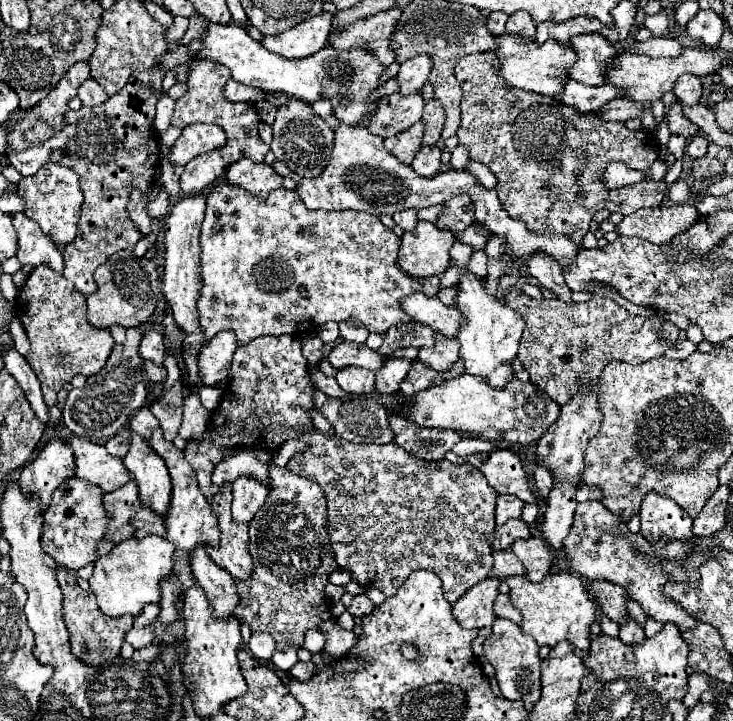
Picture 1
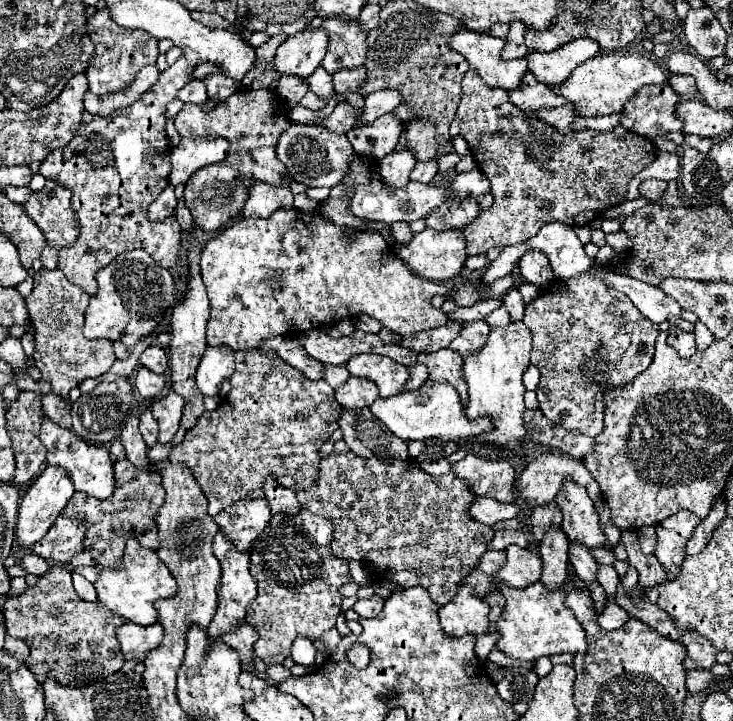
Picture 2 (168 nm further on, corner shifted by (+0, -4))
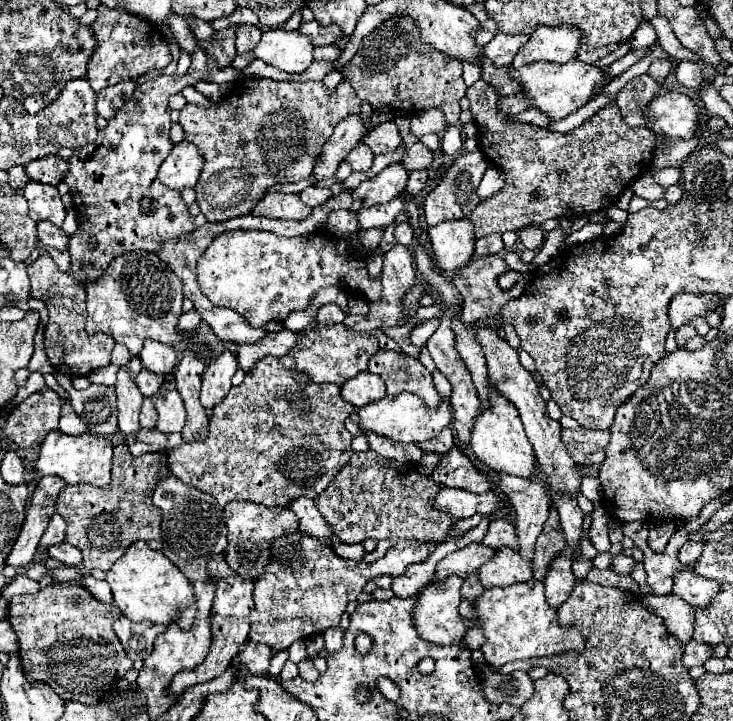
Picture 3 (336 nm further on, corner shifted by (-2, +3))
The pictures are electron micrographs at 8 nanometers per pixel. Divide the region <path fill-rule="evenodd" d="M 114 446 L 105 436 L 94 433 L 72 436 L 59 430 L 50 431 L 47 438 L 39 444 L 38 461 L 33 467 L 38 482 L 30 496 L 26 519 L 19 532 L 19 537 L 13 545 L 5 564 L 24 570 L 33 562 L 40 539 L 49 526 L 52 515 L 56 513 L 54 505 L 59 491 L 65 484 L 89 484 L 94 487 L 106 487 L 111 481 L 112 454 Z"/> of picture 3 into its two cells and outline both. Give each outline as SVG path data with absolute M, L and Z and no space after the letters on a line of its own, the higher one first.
M59 430L50 431L39 444L38 461L33 469L38 477L54 475L66 484L89 484L102 488L111 481L113 449L113 444L105 436L94 433L72 436Z
M54 475L38 477L35 490L30 496L23 528L7 555L5 564L24 570L33 562L40 539L49 526L50 518L56 513L54 505L59 491L65 484L63 479Z

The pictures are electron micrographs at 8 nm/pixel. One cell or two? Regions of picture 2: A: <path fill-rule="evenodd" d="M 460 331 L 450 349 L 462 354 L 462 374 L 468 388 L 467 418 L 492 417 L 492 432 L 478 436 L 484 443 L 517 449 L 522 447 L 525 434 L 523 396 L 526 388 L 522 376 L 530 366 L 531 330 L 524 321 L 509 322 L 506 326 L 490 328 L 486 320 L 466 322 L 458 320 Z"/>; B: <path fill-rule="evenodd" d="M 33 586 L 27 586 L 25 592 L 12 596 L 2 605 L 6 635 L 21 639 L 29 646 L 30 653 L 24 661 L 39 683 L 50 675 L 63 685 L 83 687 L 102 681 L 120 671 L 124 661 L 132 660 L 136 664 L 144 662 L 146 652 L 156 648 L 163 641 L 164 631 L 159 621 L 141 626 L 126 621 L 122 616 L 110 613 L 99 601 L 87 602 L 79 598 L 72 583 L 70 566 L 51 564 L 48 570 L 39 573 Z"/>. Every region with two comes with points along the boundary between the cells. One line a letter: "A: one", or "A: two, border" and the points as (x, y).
A: two, border (490, 328), (480, 348), (465, 352), (462, 355)
B: two, border (126, 623), (115, 632), (116, 640), (125, 660)

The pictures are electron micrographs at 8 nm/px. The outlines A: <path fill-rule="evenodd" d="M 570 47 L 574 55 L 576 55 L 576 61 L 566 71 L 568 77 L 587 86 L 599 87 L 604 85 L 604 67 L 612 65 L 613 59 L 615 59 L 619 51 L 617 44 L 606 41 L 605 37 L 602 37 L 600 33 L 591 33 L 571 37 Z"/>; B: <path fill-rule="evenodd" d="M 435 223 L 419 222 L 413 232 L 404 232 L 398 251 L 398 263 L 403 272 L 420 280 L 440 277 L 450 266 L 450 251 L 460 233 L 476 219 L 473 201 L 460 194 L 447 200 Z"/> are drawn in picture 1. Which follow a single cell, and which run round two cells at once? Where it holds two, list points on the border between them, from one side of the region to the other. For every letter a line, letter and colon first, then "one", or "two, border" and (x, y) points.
A: one
B: two, border (433, 223), (439, 228), (449, 229), (457, 235)

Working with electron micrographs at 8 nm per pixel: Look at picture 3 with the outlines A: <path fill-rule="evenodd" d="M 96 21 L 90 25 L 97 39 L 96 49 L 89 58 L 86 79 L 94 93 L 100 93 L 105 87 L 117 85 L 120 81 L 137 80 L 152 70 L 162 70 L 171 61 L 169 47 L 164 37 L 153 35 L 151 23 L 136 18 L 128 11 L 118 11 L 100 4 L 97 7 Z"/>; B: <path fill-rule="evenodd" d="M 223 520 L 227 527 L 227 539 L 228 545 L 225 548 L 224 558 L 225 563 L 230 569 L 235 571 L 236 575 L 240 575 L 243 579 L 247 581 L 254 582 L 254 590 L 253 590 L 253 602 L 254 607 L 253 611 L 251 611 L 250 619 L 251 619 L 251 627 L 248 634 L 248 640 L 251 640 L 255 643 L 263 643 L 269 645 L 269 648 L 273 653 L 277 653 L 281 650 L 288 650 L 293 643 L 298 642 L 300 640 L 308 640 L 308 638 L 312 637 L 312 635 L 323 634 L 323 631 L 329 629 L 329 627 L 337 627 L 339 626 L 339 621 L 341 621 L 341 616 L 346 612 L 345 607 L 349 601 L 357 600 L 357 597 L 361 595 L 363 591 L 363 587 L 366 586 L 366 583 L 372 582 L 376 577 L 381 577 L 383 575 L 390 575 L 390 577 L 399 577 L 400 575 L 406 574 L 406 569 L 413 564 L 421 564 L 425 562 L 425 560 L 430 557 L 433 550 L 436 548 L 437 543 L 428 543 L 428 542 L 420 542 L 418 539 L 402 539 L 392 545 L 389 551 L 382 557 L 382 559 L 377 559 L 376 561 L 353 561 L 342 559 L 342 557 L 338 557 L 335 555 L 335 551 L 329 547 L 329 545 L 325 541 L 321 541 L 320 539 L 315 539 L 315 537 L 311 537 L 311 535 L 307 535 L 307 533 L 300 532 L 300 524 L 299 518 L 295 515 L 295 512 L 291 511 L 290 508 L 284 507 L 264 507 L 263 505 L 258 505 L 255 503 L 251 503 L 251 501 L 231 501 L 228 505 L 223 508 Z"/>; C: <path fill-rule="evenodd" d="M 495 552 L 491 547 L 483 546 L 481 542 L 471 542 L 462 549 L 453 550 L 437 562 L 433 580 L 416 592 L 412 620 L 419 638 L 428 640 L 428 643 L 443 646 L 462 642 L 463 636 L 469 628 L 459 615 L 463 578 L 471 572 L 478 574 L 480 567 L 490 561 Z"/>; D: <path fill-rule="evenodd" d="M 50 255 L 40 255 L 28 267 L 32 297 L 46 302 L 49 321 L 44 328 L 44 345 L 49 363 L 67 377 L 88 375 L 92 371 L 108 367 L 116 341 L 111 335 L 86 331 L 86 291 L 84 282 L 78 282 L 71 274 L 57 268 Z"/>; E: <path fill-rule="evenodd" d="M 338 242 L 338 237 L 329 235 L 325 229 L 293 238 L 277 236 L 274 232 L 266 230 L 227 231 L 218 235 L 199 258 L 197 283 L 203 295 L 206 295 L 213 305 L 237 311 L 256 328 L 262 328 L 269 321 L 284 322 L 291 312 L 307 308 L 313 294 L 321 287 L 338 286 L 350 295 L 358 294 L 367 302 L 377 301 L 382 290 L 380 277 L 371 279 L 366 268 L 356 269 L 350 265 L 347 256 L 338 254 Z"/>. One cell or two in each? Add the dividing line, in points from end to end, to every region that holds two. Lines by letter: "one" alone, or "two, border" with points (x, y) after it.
A: one
B: two, border (299, 532), (284, 534), (271, 544), (270, 558), (254, 582)
C: two, border (462, 578), (456, 575), (449, 575), (433, 580)
D: one
E: one

